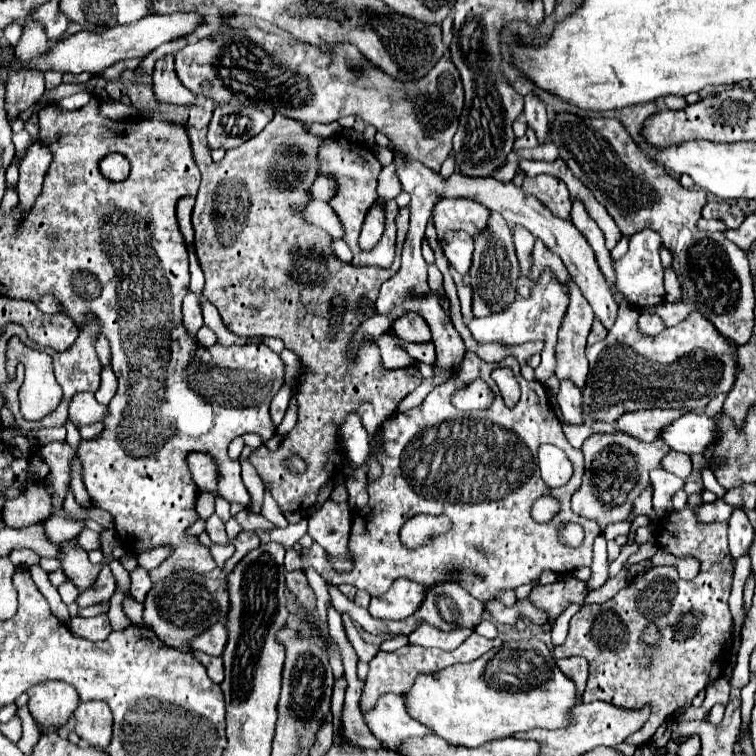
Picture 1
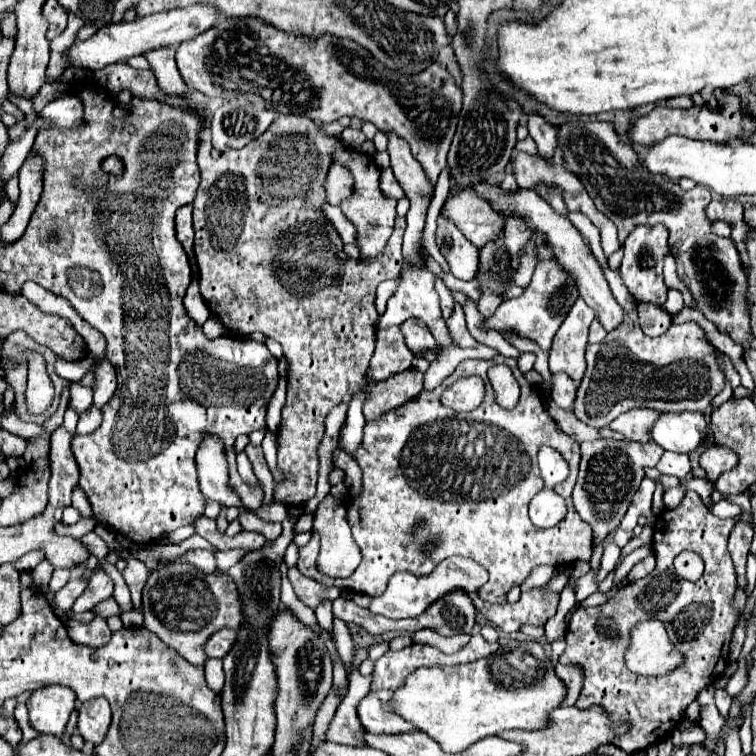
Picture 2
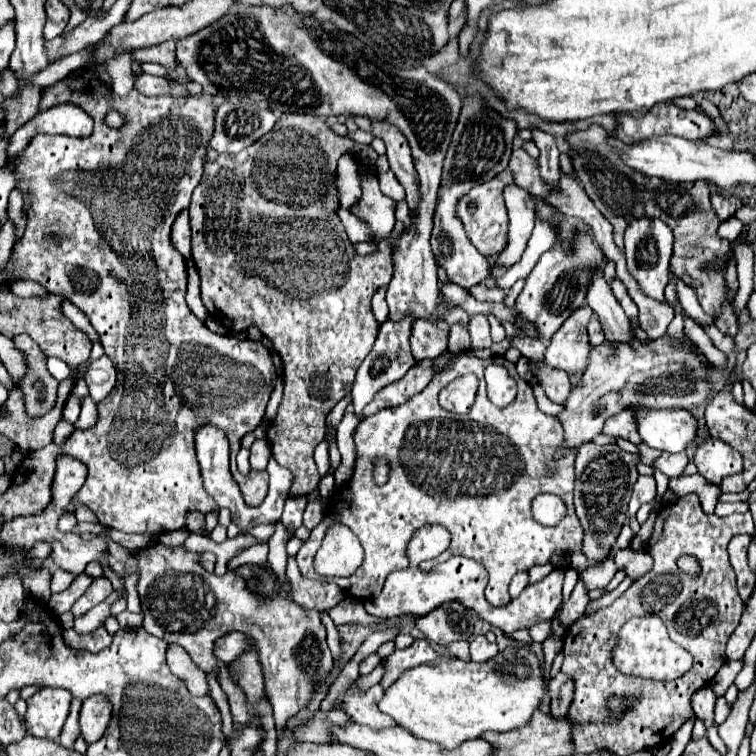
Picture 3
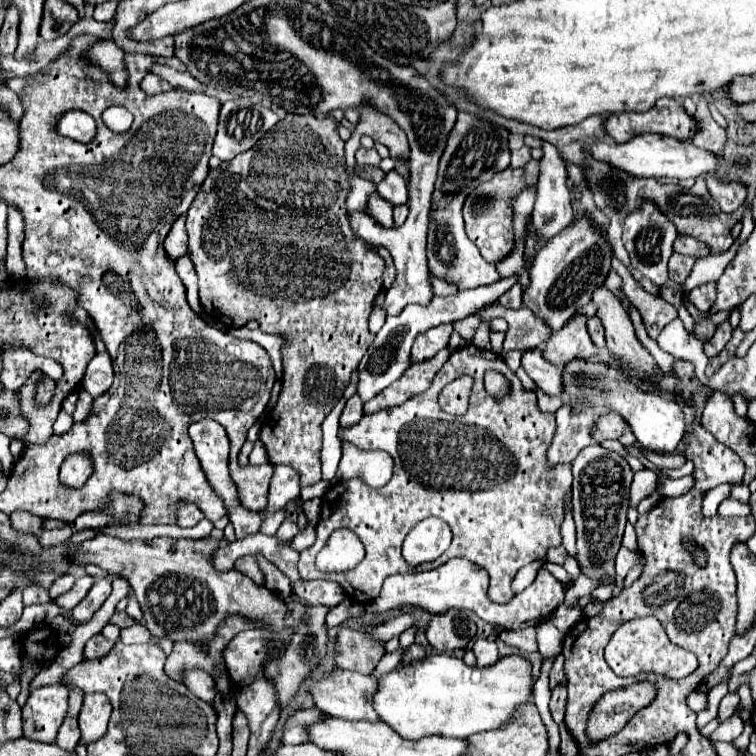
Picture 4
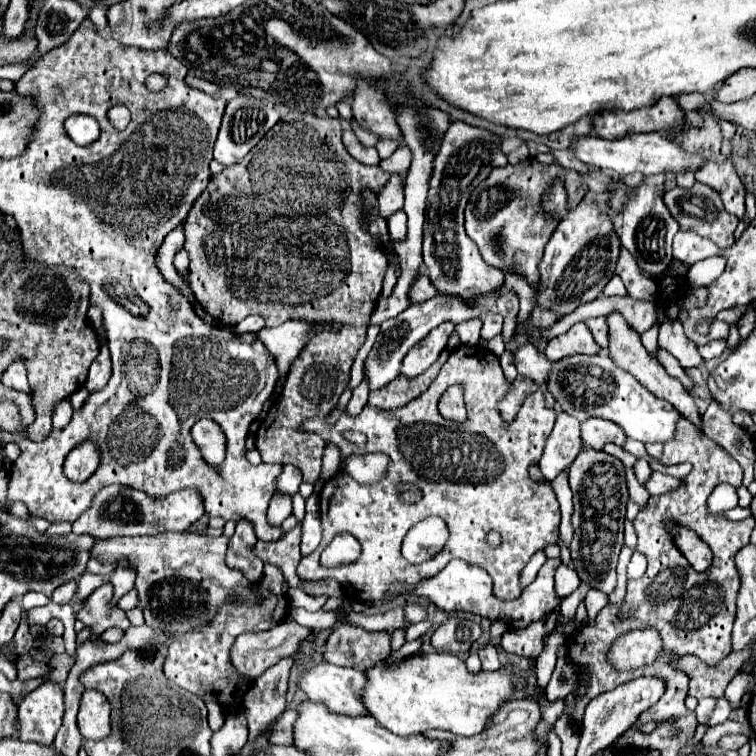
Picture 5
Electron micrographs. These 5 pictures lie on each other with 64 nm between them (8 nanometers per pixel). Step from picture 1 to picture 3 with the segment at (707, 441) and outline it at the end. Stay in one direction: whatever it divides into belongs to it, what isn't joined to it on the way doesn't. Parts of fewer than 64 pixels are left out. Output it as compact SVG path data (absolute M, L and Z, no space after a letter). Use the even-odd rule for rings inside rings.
M630 406L638 434L642 442L650 448L662 452L682 452L696 438L696 420L688 410L680 408L648 408Z

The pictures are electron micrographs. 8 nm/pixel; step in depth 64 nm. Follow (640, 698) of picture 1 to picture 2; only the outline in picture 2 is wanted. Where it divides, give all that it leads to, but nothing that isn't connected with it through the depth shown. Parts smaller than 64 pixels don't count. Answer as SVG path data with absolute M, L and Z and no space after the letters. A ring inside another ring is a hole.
M686 492L684 500L680 502L678 508L672 508L672 510L666 508L658 516L658 522L654 528L654 538L652 538L652 550L656 556L654 572L650 572L642 580L630 582L628 586L618 590L614 598L610 598L602 606L578 608L572 616L572 628L568 624L566 650L560 658L560 664L576 664L584 670L582 692L580 692L574 706L580 710L586 710L590 706L602 706L610 714L612 720L626 722L630 726L630 730L612 740L612 744L618 746L620 750L624 750L626 754L644 750L646 746L656 744L658 740L668 738L670 732L674 732L678 728L678 724L684 720L684 712L694 702L696 694L702 688L706 688L708 684L712 684L726 668L728 660L724 660L724 656L726 656L726 648L728 648L728 642L730 642L730 636L732 636L732 630L734 630L736 618L738 618L738 614L732 606L734 592L736 592L736 570L734 570L734 564L730 562L726 542L728 542L730 530L734 528L734 524L738 520L752 524L750 514L740 514L740 516L728 518L728 520L716 518L714 514L710 514L710 510L704 510L704 504L702 504L698 494ZM682 550L698 552L698 556L704 560L706 568L704 568L704 574L700 580L688 582L688 580L682 580L674 574L672 560ZM642 618L660 618L666 626L670 640L686 654L686 666L682 666L682 670L678 670L678 674L670 674L670 678L644 678L644 676L632 674L626 668L624 656L630 643L630 626L634 622L642 622Z

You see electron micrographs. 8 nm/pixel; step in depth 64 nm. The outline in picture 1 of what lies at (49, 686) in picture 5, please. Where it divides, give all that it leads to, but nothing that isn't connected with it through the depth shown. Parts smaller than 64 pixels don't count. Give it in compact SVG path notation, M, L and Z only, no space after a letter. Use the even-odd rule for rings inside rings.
M42 682L28 690L28 710L32 718L50 730L60 730L78 706L76 690L66 682Z

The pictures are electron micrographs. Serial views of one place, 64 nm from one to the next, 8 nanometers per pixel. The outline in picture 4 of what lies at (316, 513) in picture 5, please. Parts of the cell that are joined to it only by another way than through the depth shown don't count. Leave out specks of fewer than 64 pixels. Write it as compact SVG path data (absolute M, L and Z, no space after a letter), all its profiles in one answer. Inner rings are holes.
M310 522L306 524L304 530L300 530L300 532L292 538L292 546L294 546L294 550L298 550L298 552L310 548L314 542L316 542L316 526L310 524Z

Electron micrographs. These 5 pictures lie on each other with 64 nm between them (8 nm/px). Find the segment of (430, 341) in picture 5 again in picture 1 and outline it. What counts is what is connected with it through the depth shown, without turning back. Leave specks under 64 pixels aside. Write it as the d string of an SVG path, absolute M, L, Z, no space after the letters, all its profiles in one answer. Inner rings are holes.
M406 314L398 320L394 320L392 330L404 340L404 342L430 342L430 328L426 326L426 322L422 322L422 318L418 318L416 314Z

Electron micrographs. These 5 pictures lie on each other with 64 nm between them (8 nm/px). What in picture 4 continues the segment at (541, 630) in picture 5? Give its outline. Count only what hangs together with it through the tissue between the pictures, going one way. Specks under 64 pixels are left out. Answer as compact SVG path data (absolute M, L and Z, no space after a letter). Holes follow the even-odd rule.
M536 626L522 628L522 630L504 630L500 634L500 640L508 646L518 648L520 652L536 652L538 642L536 642Z

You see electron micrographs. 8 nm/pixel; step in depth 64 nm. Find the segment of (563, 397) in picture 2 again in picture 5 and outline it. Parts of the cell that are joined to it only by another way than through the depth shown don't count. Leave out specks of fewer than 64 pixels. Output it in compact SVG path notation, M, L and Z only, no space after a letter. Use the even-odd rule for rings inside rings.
M518 346L518 350L514 350L514 366L518 374L534 380L538 386L546 386L546 374L550 372L550 364L542 354L534 350L534 346Z

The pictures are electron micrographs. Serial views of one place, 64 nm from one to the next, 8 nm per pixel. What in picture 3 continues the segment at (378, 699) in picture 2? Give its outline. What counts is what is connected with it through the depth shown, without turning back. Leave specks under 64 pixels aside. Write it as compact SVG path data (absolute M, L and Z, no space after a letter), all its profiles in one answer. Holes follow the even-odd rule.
M352 682L346 690L346 694L334 704L336 710L344 710L352 722L362 722L366 726L374 726L374 728L386 728L386 726L394 726L394 722L390 722L390 718L386 718L386 714L382 714L378 710L378 698L382 696L382 686L376 684L368 690L360 690L356 682Z

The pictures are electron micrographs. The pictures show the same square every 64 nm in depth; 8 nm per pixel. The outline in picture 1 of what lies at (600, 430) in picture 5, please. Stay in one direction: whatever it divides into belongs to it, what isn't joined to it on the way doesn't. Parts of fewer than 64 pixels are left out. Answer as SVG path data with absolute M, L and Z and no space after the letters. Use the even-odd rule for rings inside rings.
M636 410L626 412L616 420L616 428L644 442L658 438L658 426L666 426L670 418L678 418L678 410Z

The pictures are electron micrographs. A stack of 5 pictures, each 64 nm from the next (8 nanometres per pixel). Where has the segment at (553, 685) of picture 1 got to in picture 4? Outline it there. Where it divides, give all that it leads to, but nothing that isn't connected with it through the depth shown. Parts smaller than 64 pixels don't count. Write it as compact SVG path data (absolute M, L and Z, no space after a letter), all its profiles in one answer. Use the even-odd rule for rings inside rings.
M430 654L382 676L372 696L372 706L380 720L406 740L434 734L468 738L476 732L506 726L516 706L532 698L530 684L530 662L522 656L506 656L494 666L472 668L456 656Z

